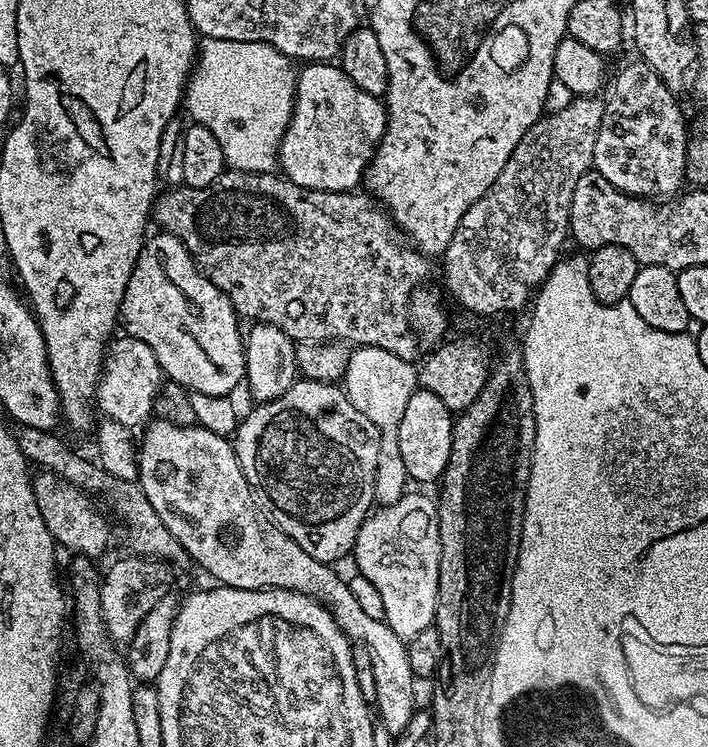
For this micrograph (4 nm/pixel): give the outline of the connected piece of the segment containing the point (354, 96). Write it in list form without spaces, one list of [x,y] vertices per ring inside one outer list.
[[[332,62],[305,63],[296,77],[292,120],[280,143],[279,171],[303,188],[351,192],[363,181],[387,121],[381,97],[358,90],[343,68]]]

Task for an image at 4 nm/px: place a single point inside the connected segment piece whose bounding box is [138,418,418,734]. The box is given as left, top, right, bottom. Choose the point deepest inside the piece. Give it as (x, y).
(192, 477)

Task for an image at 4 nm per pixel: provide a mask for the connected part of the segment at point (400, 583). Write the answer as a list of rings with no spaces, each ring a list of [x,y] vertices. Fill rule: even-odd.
[[[409,491],[398,502],[377,507],[360,523],[355,556],[355,571],[378,590],[387,610],[393,607],[394,600],[400,600],[401,633],[419,634],[433,627],[440,565],[440,519],[433,497],[431,500],[420,492]]]

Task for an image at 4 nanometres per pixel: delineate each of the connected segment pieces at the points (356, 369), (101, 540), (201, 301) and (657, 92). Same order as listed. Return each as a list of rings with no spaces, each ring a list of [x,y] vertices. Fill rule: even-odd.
[[[360,346],[349,355],[342,386],[355,409],[365,414],[380,430],[380,440],[388,440],[388,436],[398,440],[406,405],[418,388],[417,372],[417,365],[413,361],[398,358],[398,354],[390,354],[390,350]]]
[[[47,470],[37,473],[32,476],[34,502],[38,502],[38,514],[42,514],[42,522],[46,522],[46,530],[50,530],[52,539],[61,549],[69,548],[76,556],[97,558],[102,555],[112,540],[112,528],[104,517],[105,509],[89,493],[66,482],[66,478]]]
[[[160,230],[157,233],[157,236],[149,235],[145,239],[144,249],[138,254],[138,262],[130,274],[130,282],[126,282],[126,294],[122,298],[119,323],[127,335],[133,336],[138,342],[146,342],[146,346],[150,346],[150,350],[154,350],[154,358],[158,358],[161,373],[169,381],[180,384],[189,393],[197,392],[198,394],[210,394],[211,396],[231,397],[233,395],[231,392],[236,387],[241,387],[242,381],[245,379],[244,346],[246,340],[242,335],[242,328],[240,332],[239,322],[241,323],[241,321],[238,319],[238,314],[232,308],[230,298],[226,298],[226,294],[222,294],[218,290],[218,286],[214,286],[214,282],[210,282],[204,277],[204,273],[197,266],[196,260],[186,250],[186,246],[182,246],[182,242],[178,238],[171,236],[169,232]]]
[[[643,62],[628,64],[616,76],[612,84],[612,93],[604,100],[602,122],[598,126],[598,138],[594,142],[592,168],[613,184],[631,196],[645,198],[672,198],[685,187],[688,166],[689,129],[684,129],[684,112],[675,100],[673,89],[658,78],[650,65]]]

